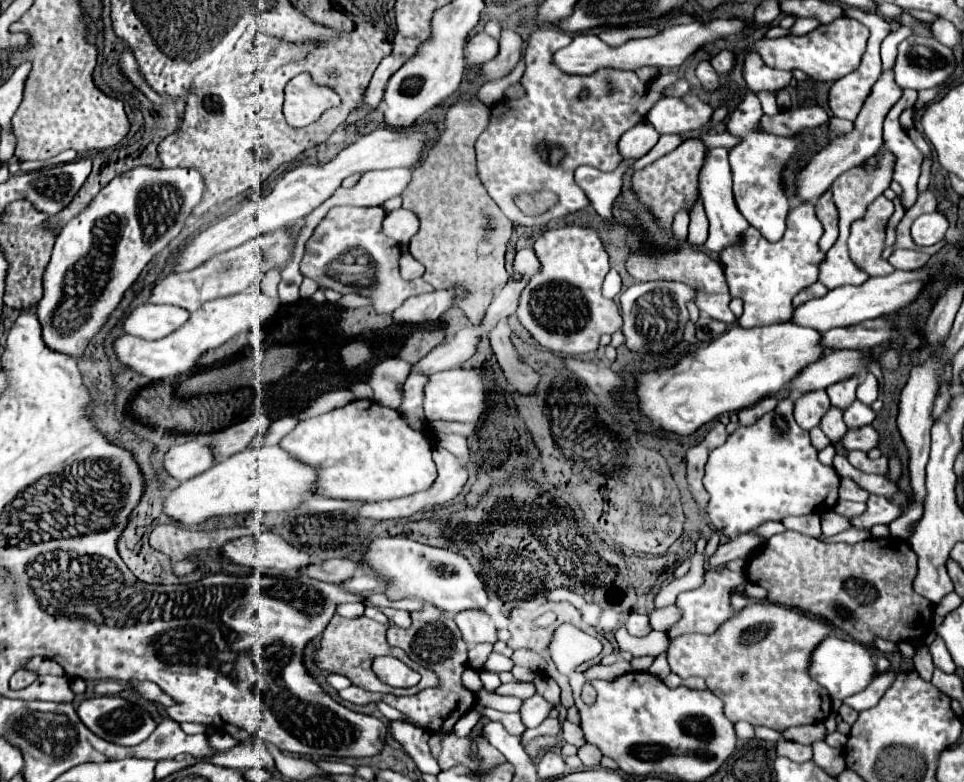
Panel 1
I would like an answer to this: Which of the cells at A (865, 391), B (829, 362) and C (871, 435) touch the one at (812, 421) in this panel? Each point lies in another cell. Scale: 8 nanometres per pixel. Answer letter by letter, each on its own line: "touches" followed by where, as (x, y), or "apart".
A: apart
B: touches (813, 390)
C: apart

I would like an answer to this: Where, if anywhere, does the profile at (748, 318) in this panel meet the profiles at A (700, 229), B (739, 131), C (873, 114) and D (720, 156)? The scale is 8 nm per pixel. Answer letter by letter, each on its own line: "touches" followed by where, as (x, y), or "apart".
A: apart
B: touches (765, 238)
C: touches (808, 200)
D: touches (735, 242)

